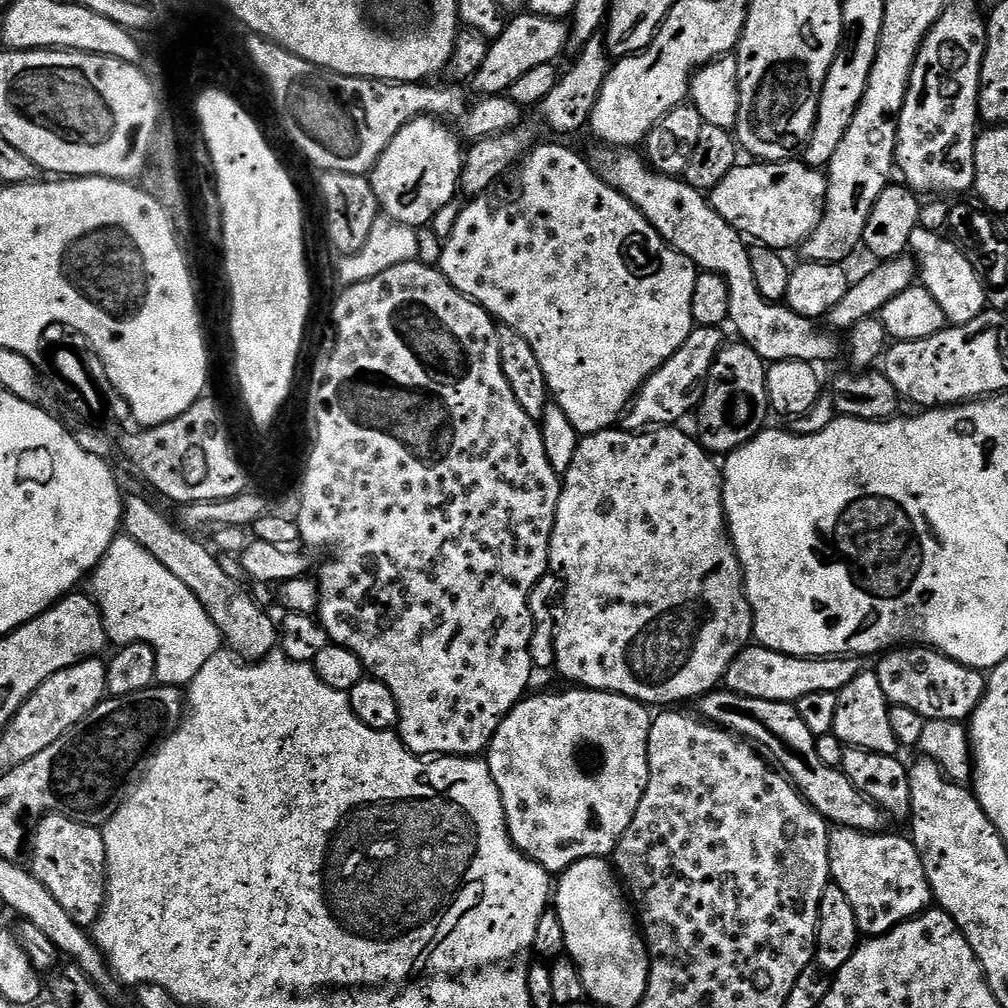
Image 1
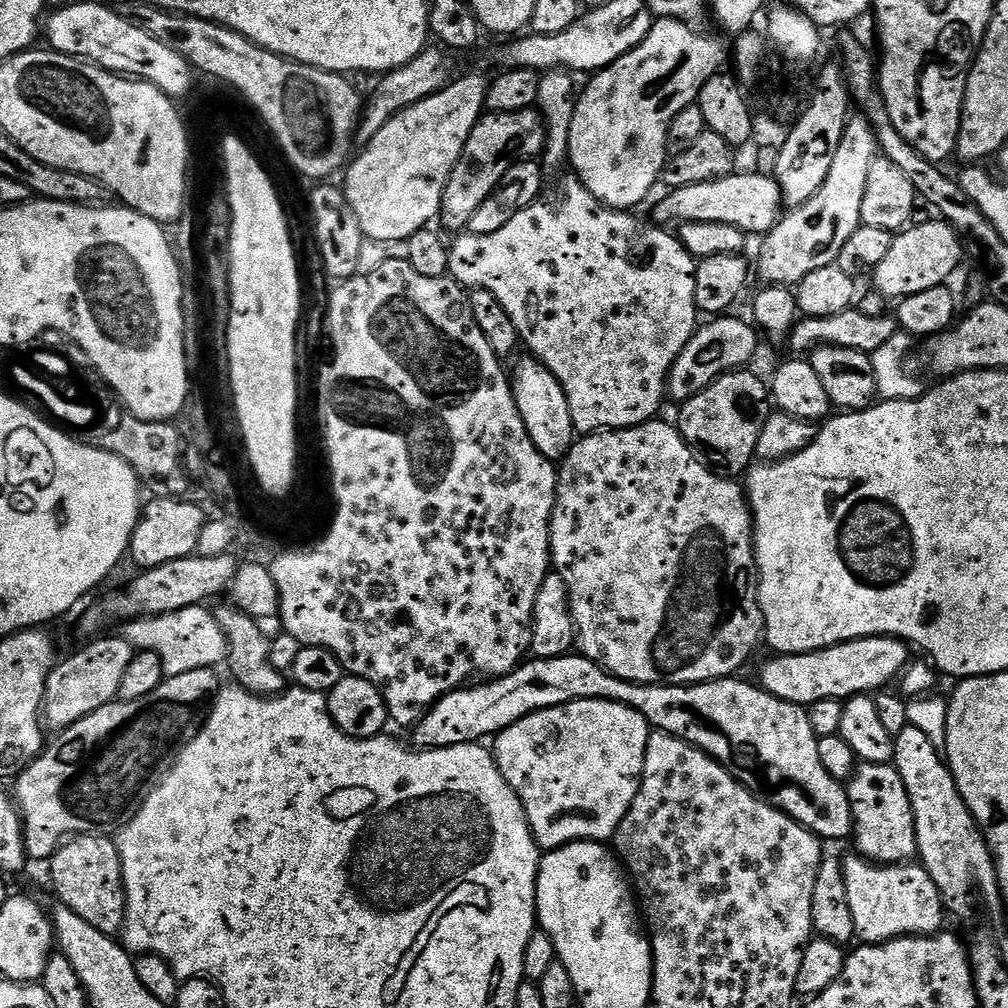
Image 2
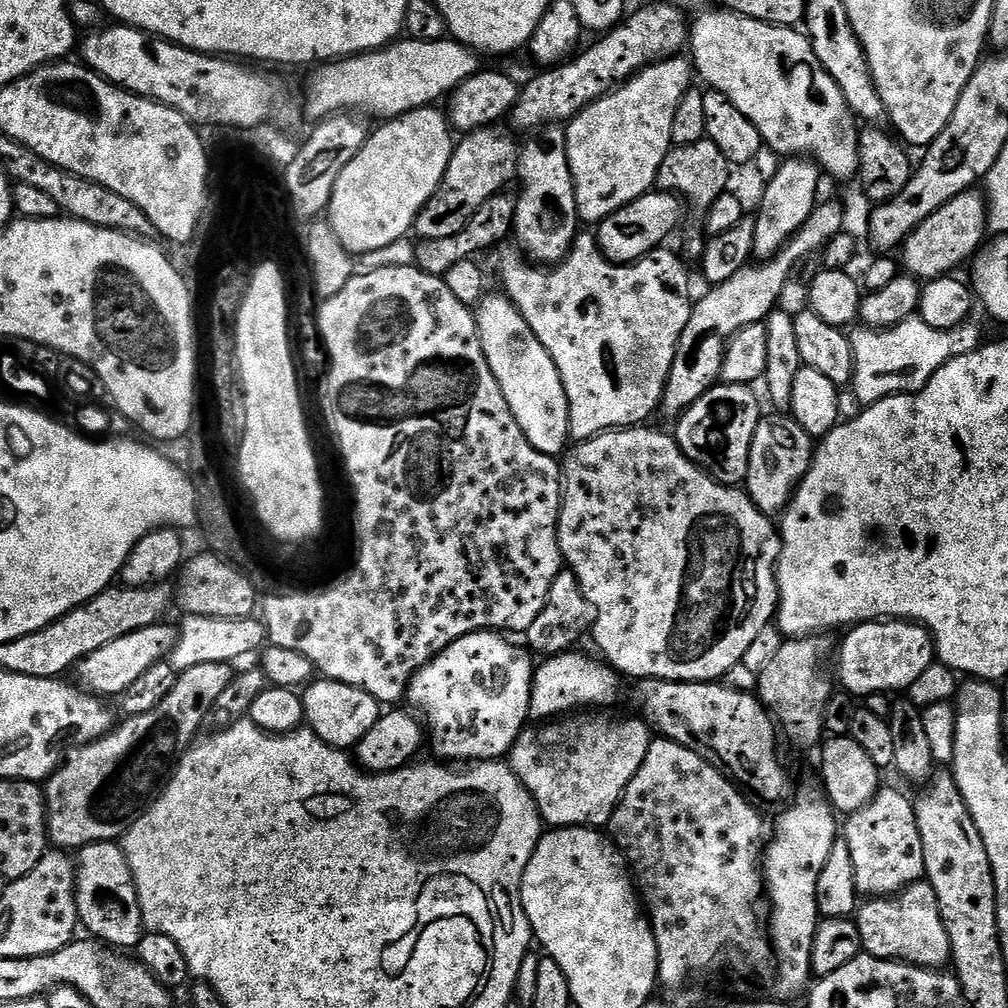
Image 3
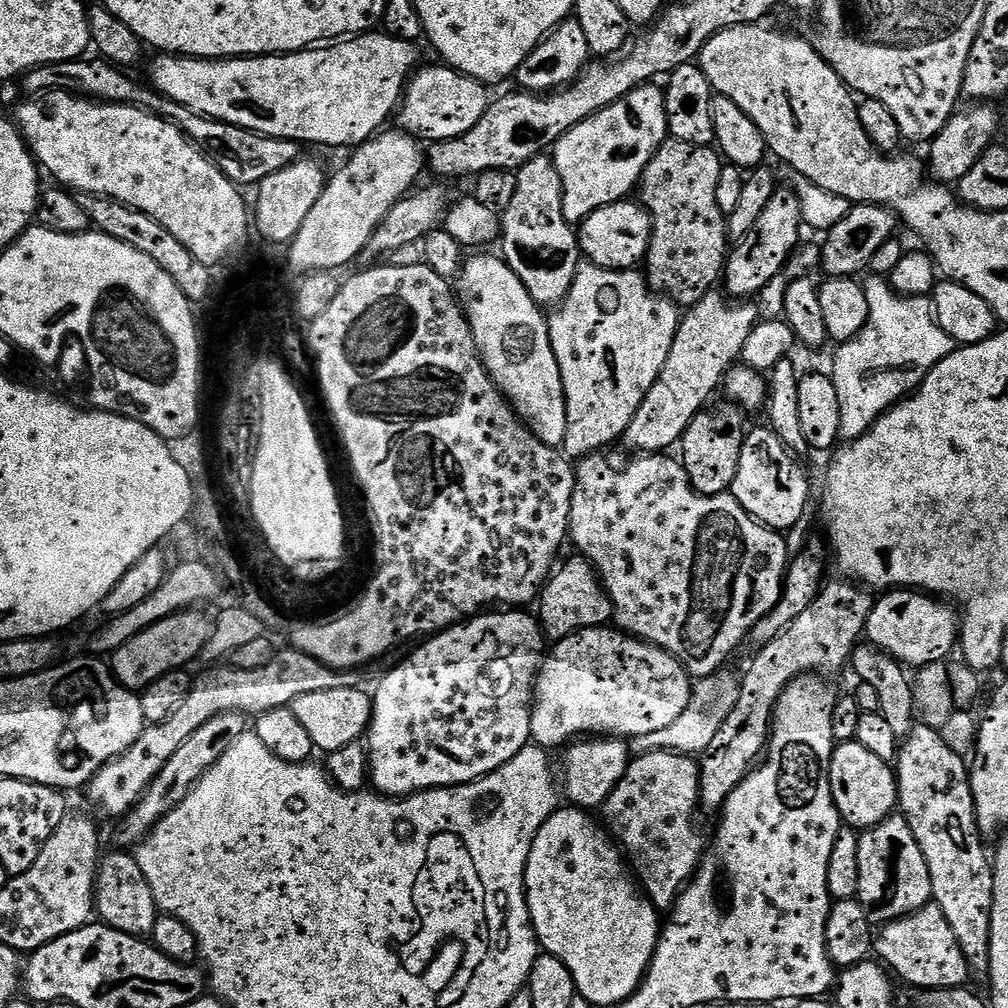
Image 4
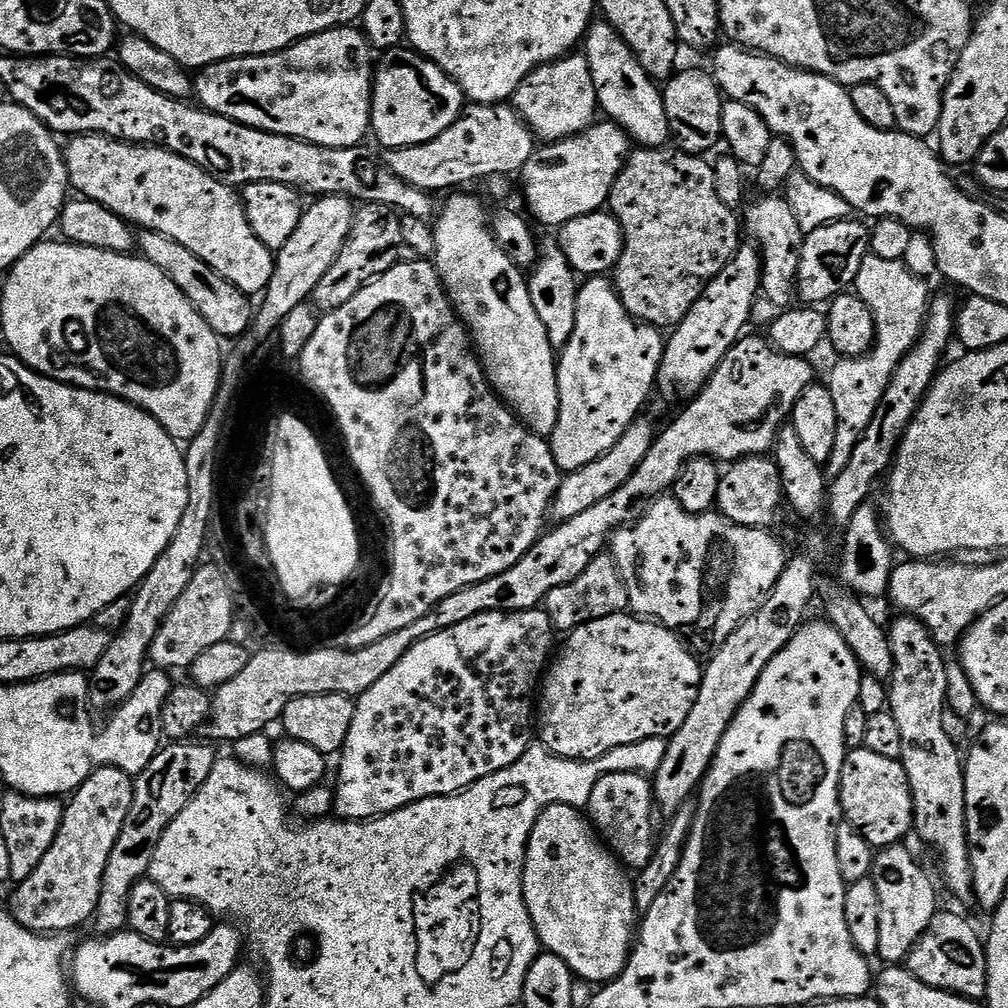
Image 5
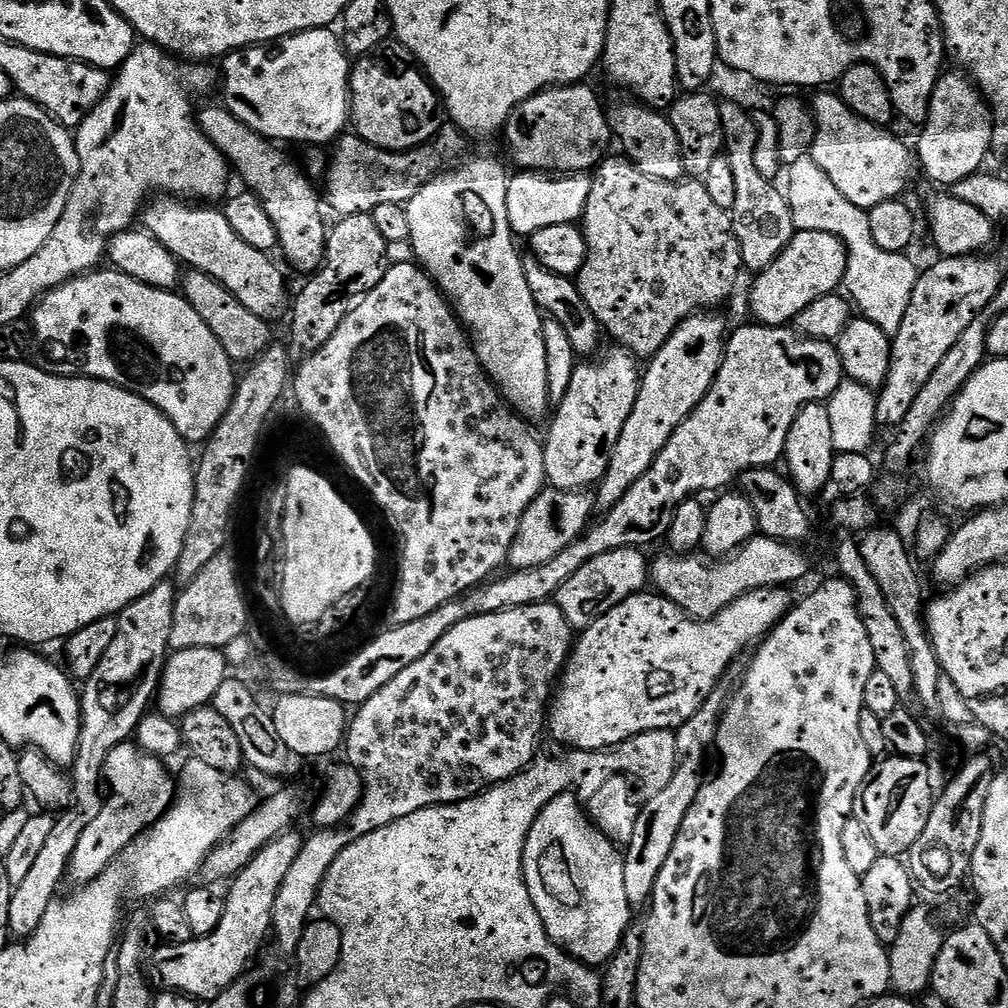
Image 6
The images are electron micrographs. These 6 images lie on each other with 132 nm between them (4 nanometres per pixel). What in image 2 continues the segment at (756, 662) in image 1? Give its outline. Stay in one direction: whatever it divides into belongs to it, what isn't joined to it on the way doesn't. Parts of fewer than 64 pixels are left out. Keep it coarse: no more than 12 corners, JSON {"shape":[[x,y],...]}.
{"shape":[[899,636],[776,654],[758,684],[801,706],[887,689],[910,664]]}

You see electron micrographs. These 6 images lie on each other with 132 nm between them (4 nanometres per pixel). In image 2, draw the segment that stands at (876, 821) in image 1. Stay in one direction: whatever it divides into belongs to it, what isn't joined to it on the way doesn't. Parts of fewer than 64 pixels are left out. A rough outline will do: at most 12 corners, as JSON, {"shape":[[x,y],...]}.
{"shape":[[579,654],[448,692],[417,749],[575,700],[633,708],[821,841],[848,789],[807,707],[740,678],[639,684]]}

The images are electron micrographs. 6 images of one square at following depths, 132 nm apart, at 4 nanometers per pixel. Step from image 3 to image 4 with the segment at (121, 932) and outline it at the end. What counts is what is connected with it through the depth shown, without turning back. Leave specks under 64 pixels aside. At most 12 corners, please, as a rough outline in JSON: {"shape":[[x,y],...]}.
{"shape":[[124,850],[96,874],[95,911],[114,930],[151,937],[158,897]]}

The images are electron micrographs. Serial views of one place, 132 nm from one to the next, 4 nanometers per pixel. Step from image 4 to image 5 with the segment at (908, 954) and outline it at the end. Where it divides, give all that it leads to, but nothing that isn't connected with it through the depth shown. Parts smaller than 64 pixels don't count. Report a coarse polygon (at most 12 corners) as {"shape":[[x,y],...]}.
{"shape":[[937,914],[907,969],[983,1001],[988,949],[964,916]]}

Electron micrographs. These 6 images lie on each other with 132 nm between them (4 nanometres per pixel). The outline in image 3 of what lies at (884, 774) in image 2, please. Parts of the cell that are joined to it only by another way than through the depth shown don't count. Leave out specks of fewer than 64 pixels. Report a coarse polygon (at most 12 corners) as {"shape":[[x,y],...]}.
{"shape":[[881,787],[842,824],[864,898],[925,879],[913,797]]}

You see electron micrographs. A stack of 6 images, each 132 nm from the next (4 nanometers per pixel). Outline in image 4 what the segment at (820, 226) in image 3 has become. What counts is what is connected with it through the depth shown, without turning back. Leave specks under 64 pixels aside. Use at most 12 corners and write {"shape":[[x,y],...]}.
{"shape":[[755,303],[683,313],[622,444],[664,454],[740,360]]}

